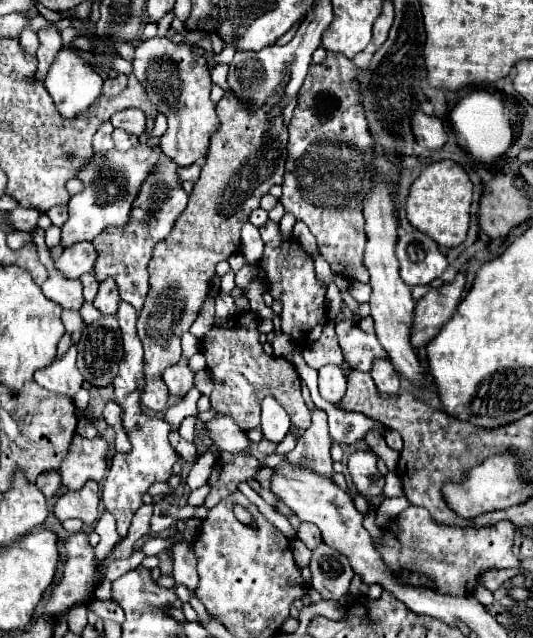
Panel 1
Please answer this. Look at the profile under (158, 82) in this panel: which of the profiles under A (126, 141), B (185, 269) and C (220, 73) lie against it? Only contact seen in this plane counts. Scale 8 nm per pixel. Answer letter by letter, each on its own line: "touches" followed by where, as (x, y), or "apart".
A: apart
B: touches (213, 132)
C: touches (210, 76)

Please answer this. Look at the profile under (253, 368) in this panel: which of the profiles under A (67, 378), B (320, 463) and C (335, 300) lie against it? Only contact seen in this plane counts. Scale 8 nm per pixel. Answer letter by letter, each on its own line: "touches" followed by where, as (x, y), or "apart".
A: apart
B: touches (311, 420)
C: apart

